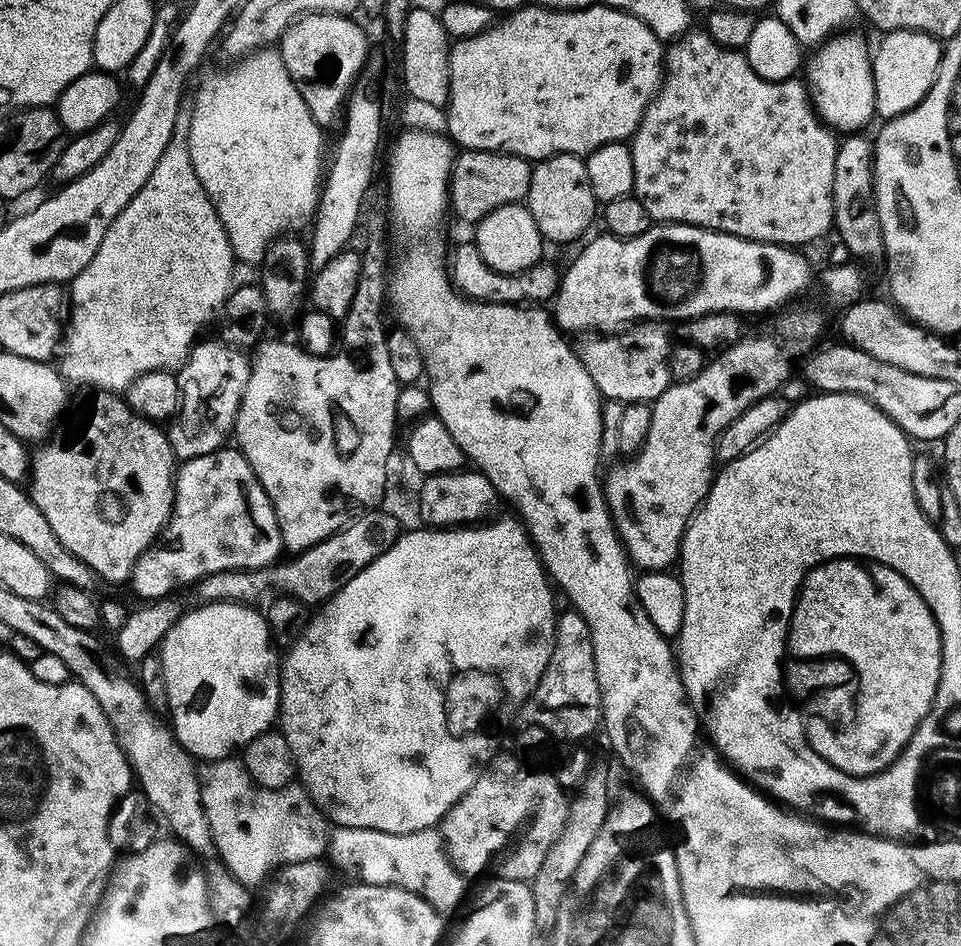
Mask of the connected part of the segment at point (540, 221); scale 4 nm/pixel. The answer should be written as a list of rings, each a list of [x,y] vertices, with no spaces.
[[[560,152],[537,161],[532,167],[530,188],[524,202],[547,243],[576,241],[589,228],[595,214],[597,217],[598,201],[588,184],[589,175],[584,161],[583,157]]]

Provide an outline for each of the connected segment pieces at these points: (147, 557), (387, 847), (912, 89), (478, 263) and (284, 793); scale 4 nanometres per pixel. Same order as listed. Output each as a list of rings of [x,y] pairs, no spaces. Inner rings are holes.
[[[225,446],[210,454],[190,458],[177,467],[172,493],[172,517],[164,525],[162,536],[163,539],[141,554],[132,568],[130,585],[144,602],[167,597],[175,584],[195,585],[202,577],[215,572],[266,568],[281,559],[284,548],[272,499],[258,482],[248,459],[236,446]]]
[[[353,828],[347,833],[352,843],[348,868],[357,872],[359,879],[365,884],[394,884],[402,886],[432,903],[439,912],[451,914],[460,904],[464,896],[466,877],[453,863],[444,837],[439,831],[429,830],[419,835],[403,836],[402,834],[386,834],[369,828]]]
[[[914,30],[885,32],[879,38],[880,45],[877,48],[875,45],[871,53],[875,115],[891,118],[909,112],[932,89],[932,83],[936,80],[940,69],[942,44],[930,34]]]
[[[475,243],[460,244],[450,252],[450,275],[453,283],[463,295],[476,300],[487,300],[489,304],[515,304],[519,305],[520,300],[525,296],[528,302],[551,301],[557,295],[562,281],[561,273],[556,273],[556,268],[552,264],[537,262],[530,268],[524,269],[517,274],[515,272],[499,272],[490,266],[480,256],[480,251],[476,249]]]
[[[231,757],[205,761],[198,771],[204,808],[214,817],[215,851],[220,851],[223,867],[233,872],[242,883],[263,885],[281,866],[319,860],[325,855],[330,821],[309,798],[307,788],[263,788],[255,783],[239,759]],[[303,800],[304,809],[300,812]],[[303,824],[308,824],[308,844],[300,844]]]

